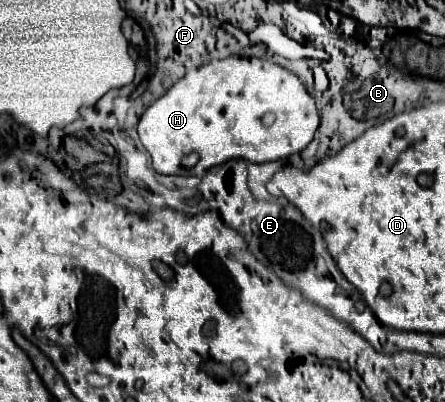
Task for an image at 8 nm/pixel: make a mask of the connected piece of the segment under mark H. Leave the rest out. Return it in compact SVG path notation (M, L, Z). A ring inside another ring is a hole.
M227 57L213 59L207 65L189 71L179 79L161 99L157 99L139 121L139 137L153 159L153 169L161 175L175 175L181 157L197 151L199 163L195 175L201 175L213 165L221 165L229 159L245 159L253 163L287 159L293 153L303 151L315 137L319 127L319 113L313 97L297 75L283 69L277 63L255 57Z

